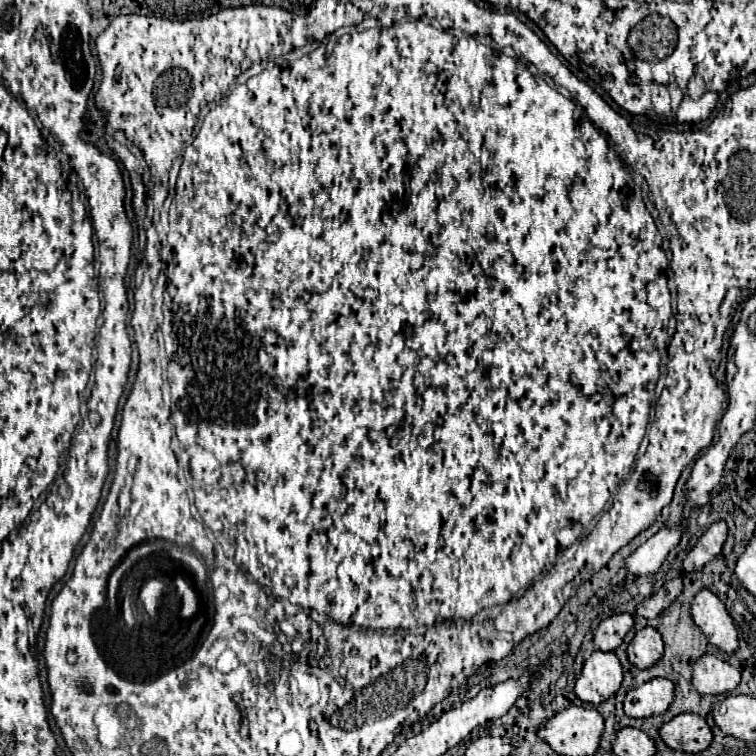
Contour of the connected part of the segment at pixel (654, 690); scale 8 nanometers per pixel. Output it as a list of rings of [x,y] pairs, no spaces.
[[[654,678],[628,692],[624,700],[624,712],[632,718],[650,718],[654,714],[664,714],[672,700],[674,684],[668,678]]]

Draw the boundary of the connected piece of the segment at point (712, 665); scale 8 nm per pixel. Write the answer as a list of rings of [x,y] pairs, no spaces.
[[[706,654],[694,664],[692,684],[700,694],[726,694],[740,684],[740,672],[722,658]]]

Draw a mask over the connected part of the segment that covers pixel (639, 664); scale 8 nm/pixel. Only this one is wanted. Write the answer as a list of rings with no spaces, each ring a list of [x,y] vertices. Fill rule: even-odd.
[[[642,628],[640,632],[636,632],[634,640],[628,646],[628,660],[636,666],[636,668],[652,668],[658,658],[662,658],[664,654],[664,642],[662,636],[658,634],[656,628]]]

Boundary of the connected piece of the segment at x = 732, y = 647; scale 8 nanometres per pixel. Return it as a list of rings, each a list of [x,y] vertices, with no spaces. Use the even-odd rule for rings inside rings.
[[[702,590],[692,600],[692,618],[710,644],[728,654],[738,650],[738,630],[724,602],[716,594]]]

